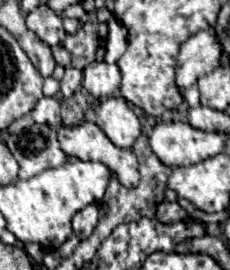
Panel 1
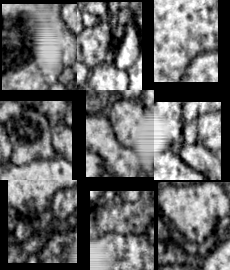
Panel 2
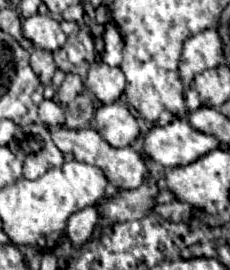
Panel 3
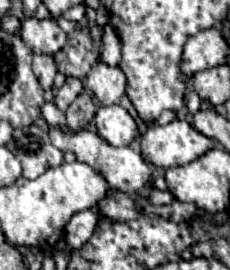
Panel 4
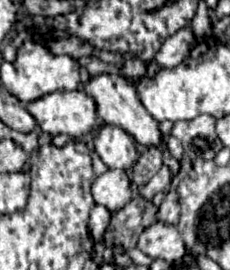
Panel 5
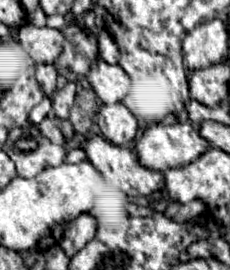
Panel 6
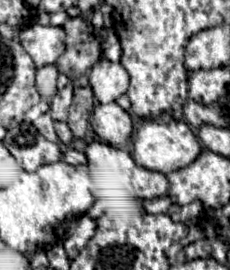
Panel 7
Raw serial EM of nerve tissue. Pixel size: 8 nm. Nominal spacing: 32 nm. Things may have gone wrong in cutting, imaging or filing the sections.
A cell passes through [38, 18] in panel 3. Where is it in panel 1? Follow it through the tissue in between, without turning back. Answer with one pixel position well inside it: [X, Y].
[46, 22]

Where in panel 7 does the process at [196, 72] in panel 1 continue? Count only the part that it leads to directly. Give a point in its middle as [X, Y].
[210, 48]

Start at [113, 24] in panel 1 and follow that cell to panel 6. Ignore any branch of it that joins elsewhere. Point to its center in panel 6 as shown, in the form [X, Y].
[109, 52]

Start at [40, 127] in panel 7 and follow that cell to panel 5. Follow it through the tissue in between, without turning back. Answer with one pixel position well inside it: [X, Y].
[117, 103]

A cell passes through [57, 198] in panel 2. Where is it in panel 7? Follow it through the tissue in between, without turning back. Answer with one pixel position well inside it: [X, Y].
[81, 232]

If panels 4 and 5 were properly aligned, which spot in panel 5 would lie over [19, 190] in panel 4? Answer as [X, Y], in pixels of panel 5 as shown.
[222, 106]

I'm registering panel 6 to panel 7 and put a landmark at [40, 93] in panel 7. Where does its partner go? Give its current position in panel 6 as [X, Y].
[41, 94]

